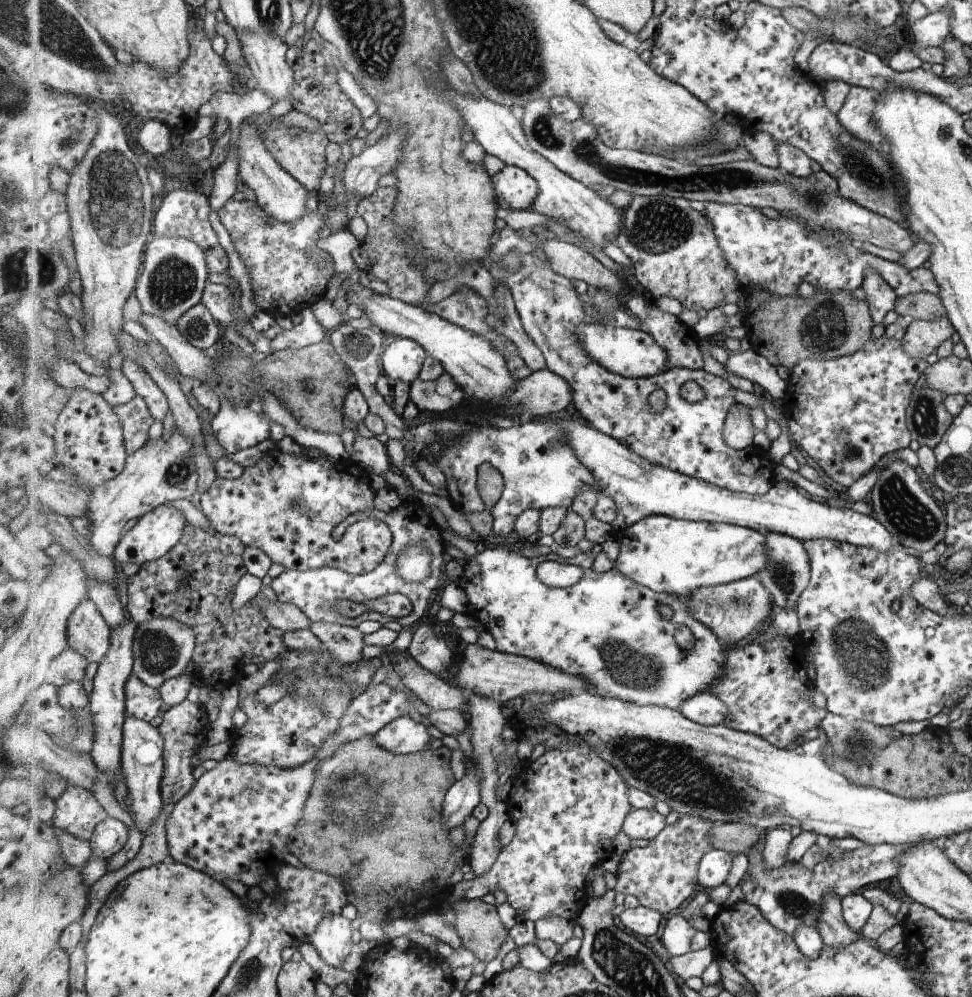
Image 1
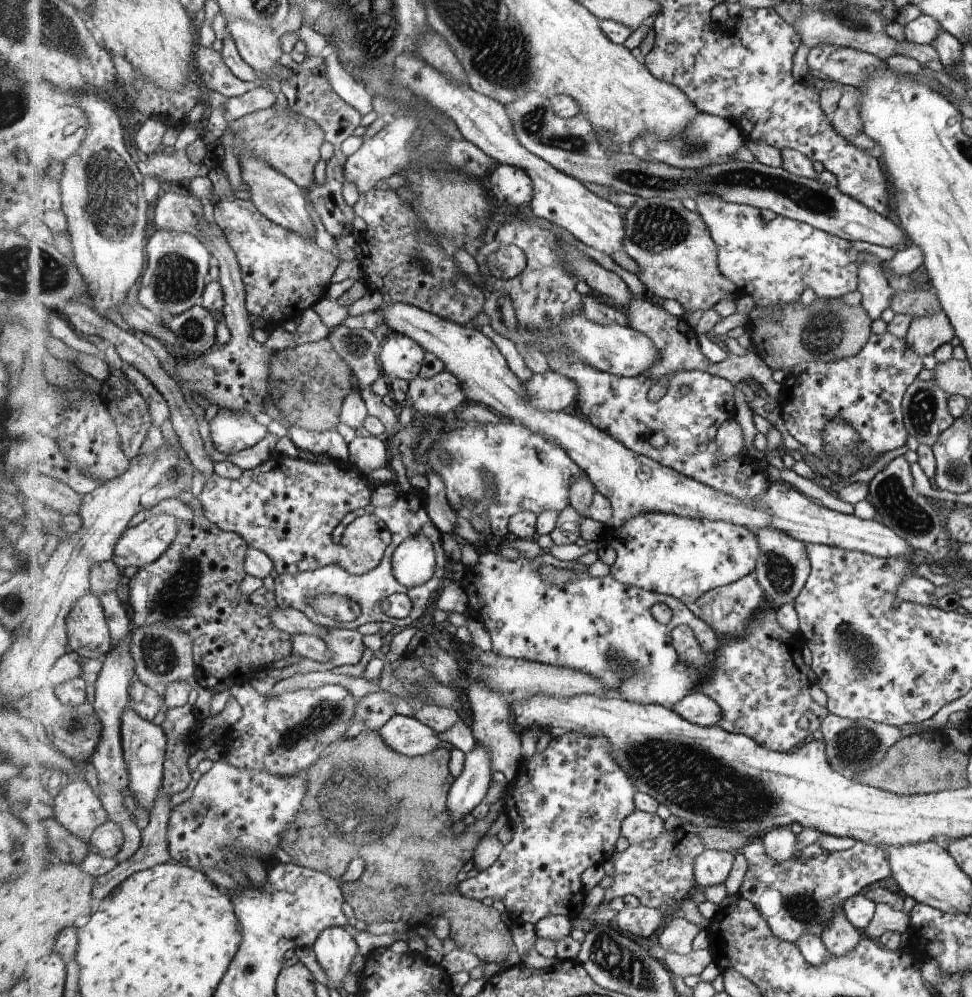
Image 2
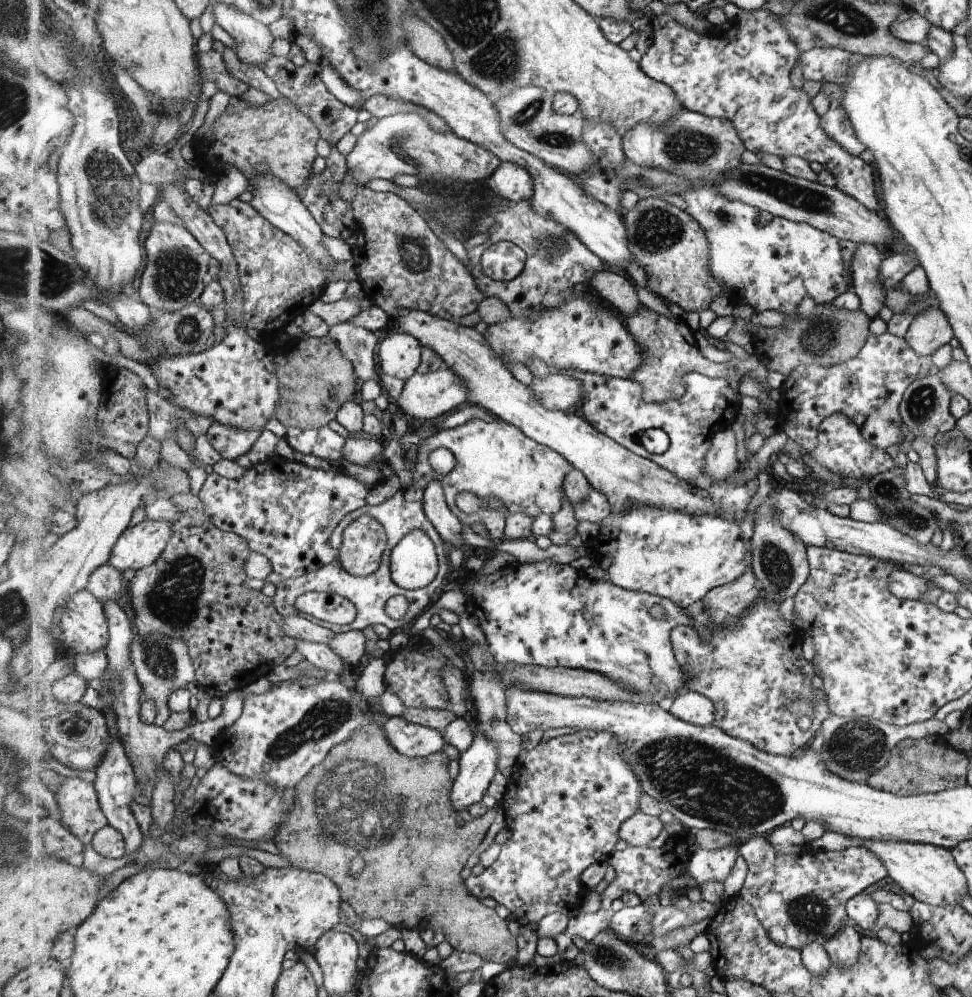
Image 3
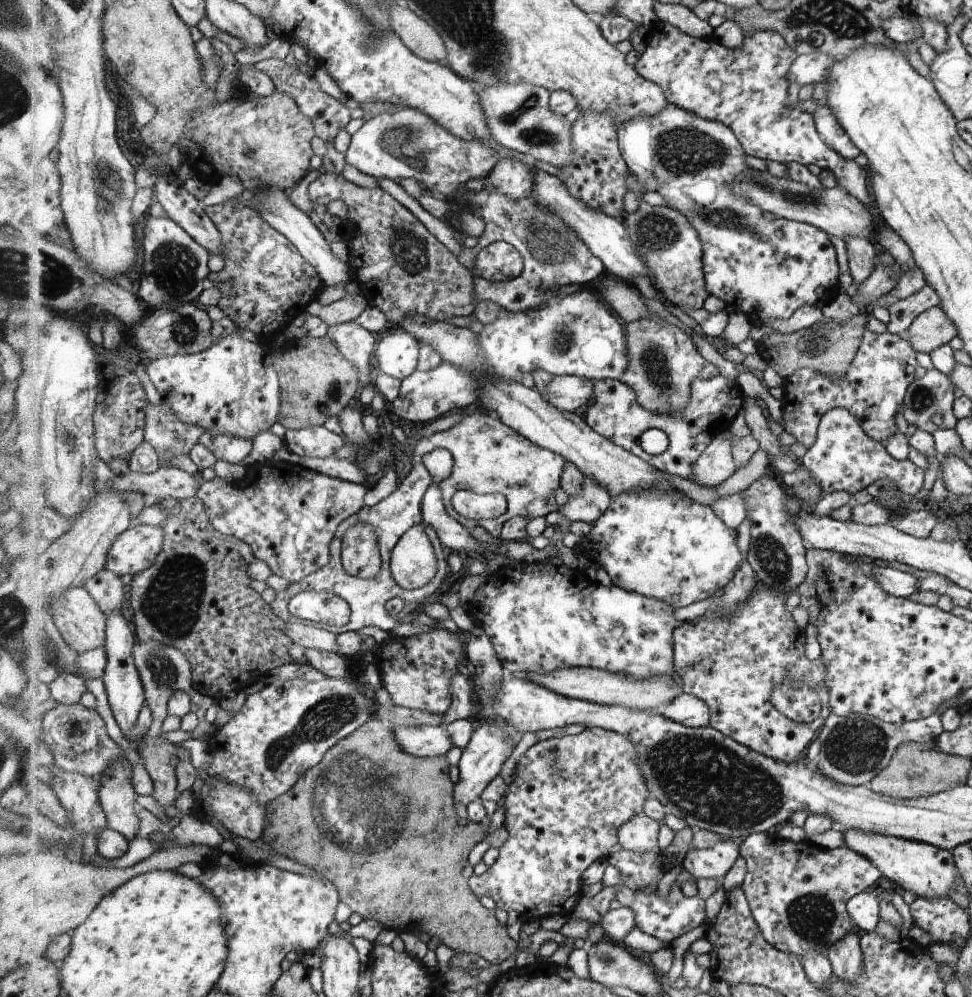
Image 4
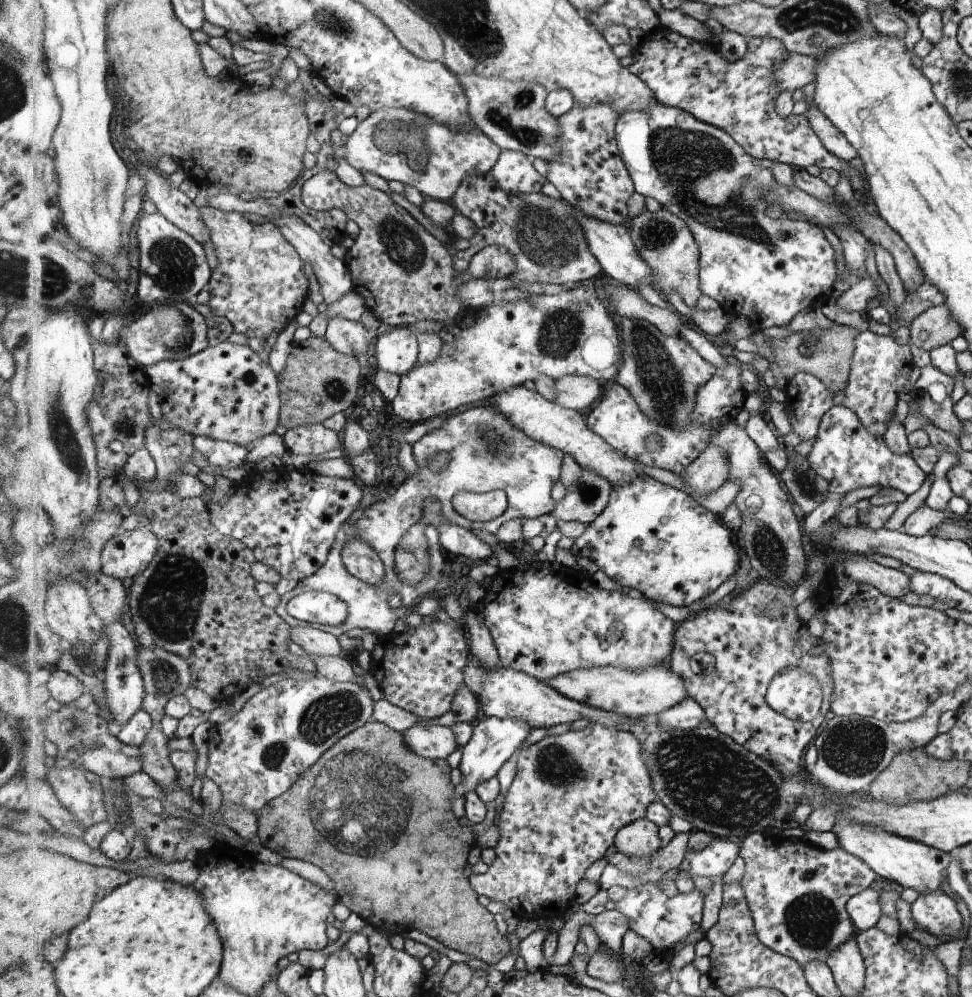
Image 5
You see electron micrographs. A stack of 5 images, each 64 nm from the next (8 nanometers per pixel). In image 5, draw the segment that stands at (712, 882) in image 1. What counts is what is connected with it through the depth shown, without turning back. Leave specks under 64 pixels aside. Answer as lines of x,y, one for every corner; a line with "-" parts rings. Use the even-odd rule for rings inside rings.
716,838
705,850
689,852
685,865
693,876
724,876
740,857
741,840

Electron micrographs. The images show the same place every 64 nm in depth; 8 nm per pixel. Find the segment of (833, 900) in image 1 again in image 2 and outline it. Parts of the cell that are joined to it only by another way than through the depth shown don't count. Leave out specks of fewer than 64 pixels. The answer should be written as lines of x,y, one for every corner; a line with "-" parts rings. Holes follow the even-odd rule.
841,907
834,914
835,916
830,920
830,925
823,931
822,939
832,955
842,957
852,953
865,934
853,926

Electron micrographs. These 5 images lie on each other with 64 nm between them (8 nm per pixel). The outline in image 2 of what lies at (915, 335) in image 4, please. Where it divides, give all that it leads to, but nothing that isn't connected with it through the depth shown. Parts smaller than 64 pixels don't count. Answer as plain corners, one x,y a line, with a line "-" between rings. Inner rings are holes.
941,310
931,316
909,320
903,340
908,349
912,350
921,358
932,352
943,343
949,343
953,338
954,330
949,324
947,317

